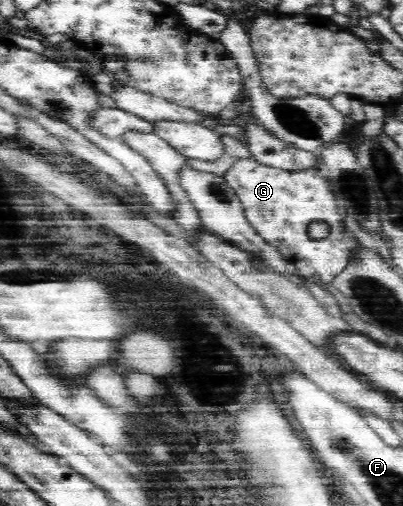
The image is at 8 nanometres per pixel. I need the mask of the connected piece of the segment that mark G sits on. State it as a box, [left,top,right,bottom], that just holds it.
[224,156,351,283]

